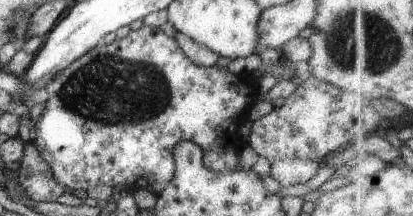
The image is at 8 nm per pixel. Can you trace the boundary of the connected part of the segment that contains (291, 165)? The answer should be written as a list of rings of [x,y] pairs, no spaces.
[[[282,159],[270,164],[269,175],[279,182],[279,186],[290,186],[306,182],[316,174],[321,162],[308,159]]]

